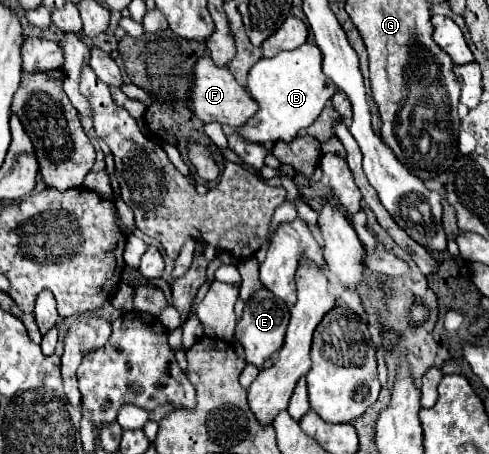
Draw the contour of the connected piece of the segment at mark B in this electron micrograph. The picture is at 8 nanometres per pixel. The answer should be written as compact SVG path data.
M304 44L292 52L280 52L272 58L258 60L248 74L246 88L260 108L244 126L236 128L236 134L242 136L242 140L256 144L278 140L292 142L300 130L308 128L316 120L336 92L334 82L322 72L320 50L316 50L314 44Z

